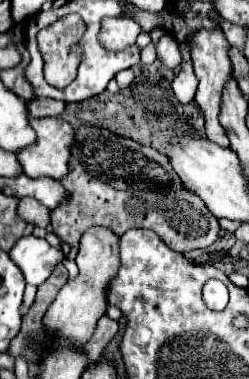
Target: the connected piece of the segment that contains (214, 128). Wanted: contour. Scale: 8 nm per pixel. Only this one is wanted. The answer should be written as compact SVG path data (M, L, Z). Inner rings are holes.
M218 31L218 33L198 33L198 37L194 37L192 63L194 63L194 73L196 73L198 81L200 81L194 101L198 103L200 111L204 113L206 137L220 147L229 147L230 145L229 139L226 137L226 131L222 129L222 125L218 121L220 105L222 105L222 91L224 91L226 83L232 79L232 65L230 65L226 49L228 49L228 41L226 41L222 31Z

